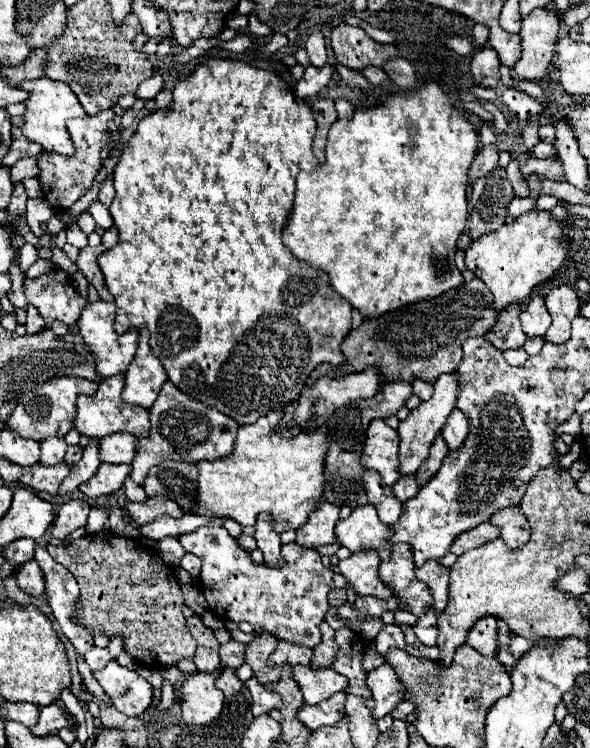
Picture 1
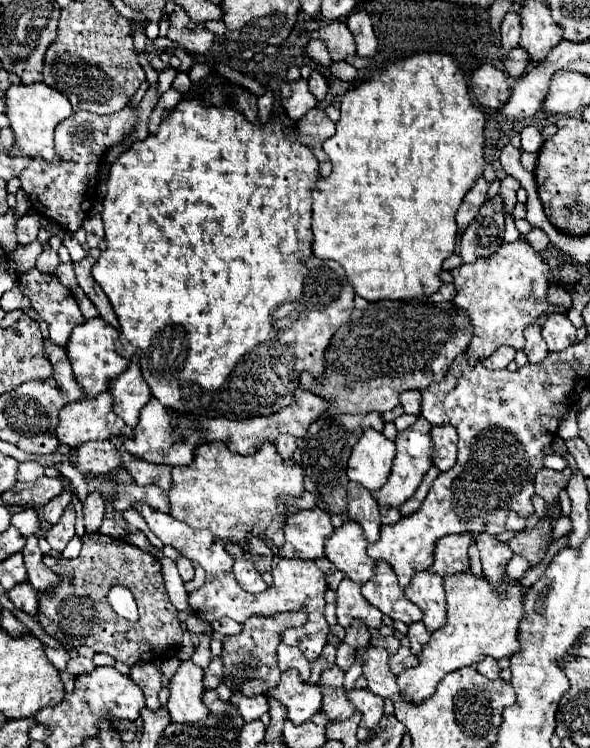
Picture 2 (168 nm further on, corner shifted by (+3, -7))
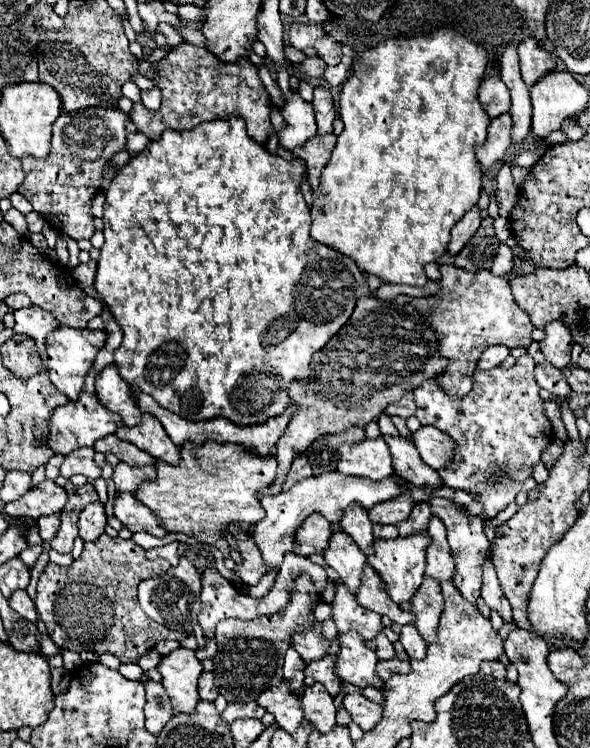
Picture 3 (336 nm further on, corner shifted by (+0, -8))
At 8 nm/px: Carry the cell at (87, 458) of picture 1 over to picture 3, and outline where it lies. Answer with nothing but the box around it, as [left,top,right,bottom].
[37,512,61,542]

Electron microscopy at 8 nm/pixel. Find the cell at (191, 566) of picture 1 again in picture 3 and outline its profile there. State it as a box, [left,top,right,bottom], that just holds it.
[139,554,201,634]

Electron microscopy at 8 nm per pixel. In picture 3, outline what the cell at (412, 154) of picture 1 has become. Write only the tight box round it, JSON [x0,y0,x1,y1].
[311,28,491,286]

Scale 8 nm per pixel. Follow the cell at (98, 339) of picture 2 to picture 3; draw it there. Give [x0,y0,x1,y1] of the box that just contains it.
[47,326,107,400]

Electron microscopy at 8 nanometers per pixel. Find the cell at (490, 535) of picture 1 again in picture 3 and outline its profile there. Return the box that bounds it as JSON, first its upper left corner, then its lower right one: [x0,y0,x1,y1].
[425,516,457,582]

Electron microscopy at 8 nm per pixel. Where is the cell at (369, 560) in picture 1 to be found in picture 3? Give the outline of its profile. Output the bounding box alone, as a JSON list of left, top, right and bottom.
[333,584,381,640]

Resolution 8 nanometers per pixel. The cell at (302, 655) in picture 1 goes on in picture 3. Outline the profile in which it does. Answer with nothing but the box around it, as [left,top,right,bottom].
[283,648,307,690]

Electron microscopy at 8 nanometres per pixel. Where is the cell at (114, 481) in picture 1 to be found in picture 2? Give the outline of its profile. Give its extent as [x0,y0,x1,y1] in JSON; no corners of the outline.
[84,495,104,533]

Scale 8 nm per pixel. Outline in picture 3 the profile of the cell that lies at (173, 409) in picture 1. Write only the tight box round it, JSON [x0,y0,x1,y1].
[115,414,181,464]

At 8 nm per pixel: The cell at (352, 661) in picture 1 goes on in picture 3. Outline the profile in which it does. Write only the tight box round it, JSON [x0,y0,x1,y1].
[303,684,335,732]

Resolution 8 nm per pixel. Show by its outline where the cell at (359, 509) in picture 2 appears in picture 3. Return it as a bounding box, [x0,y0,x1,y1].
[341,504,373,556]

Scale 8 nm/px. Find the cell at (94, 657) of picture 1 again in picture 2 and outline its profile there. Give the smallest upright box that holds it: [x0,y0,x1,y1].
[66,657,96,677]

